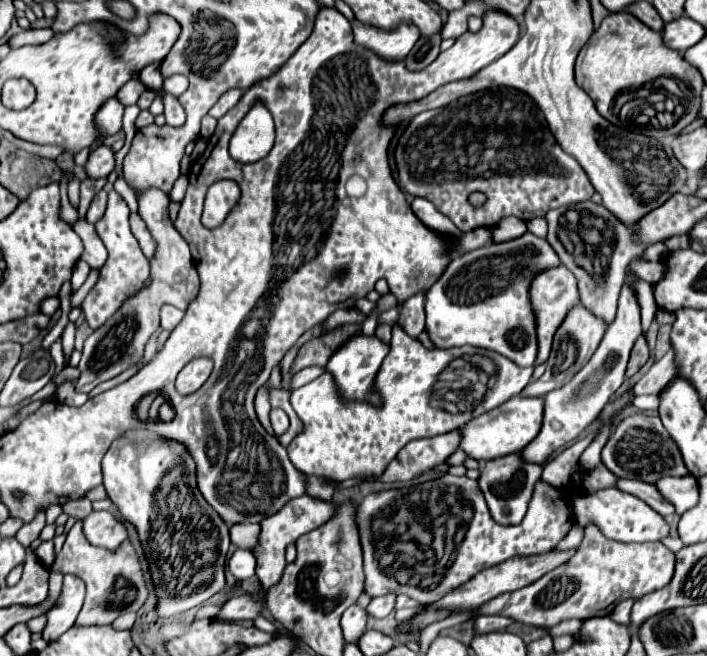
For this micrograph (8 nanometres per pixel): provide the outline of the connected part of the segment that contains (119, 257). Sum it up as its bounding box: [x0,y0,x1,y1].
[82,190,150,330]

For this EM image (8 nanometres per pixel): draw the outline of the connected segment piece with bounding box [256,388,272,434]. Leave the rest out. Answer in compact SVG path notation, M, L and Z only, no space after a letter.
M266 388L256 394L256 408L258 408L258 418L260 418L262 426L266 426L266 428L270 430L270 434L272 434L272 426L270 426L270 420L268 420L270 402L268 402L268 392L266 392Z

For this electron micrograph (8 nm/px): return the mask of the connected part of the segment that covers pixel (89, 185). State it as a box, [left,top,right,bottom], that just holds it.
[78,179,107,218]

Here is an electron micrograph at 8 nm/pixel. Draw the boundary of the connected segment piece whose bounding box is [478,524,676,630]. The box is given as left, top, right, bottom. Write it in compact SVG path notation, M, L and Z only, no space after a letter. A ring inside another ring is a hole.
M588 524L584 528L584 540L576 548L570 562L544 574L534 584L520 590L500 594L498 598L486 602L480 614L500 614L512 618L518 624L528 624L534 628L550 630L562 620L588 620L594 616L610 616L614 606L632 598L638 600L654 590L664 588L674 576L676 556L662 542L644 544L620 544L610 542L598 526Z

